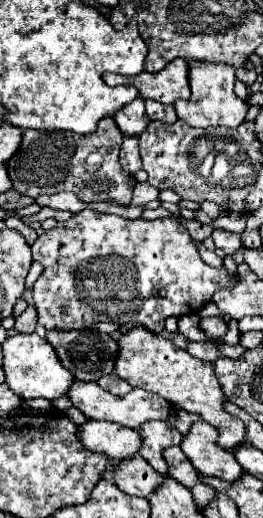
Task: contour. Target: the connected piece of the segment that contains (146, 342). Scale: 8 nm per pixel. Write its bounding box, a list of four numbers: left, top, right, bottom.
[115,327,247,451]

